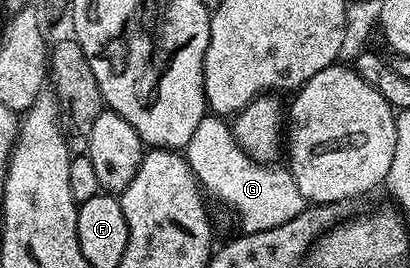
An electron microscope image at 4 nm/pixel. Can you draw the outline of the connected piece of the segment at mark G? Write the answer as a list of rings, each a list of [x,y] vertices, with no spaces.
[[[214,114],[203,116],[201,122],[197,122],[197,130],[193,130],[193,138],[189,138],[185,155],[187,165],[204,189],[223,192],[224,202],[239,215],[243,232],[273,230],[273,226],[281,226],[289,222],[289,218],[297,218],[305,206],[303,196],[288,169],[260,164],[245,154],[242,146],[235,141],[226,119]]]

